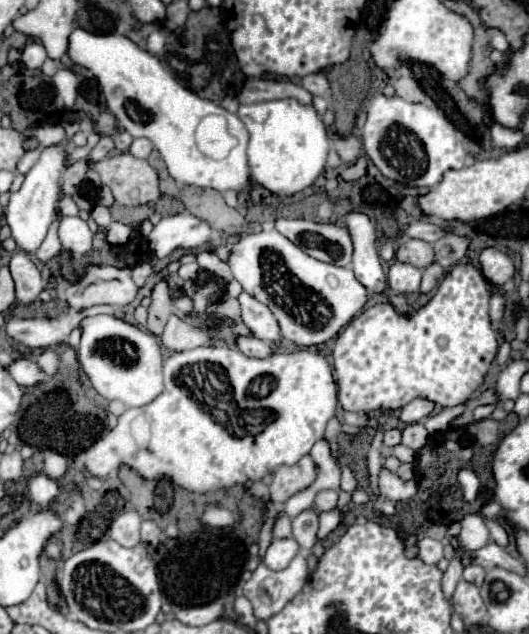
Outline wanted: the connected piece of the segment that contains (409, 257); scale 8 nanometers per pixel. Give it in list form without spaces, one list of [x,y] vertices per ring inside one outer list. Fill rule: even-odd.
[[[408,239],[404,241],[398,251],[396,251],[396,261],[402,263],[410,263],[414,267],[428,267],[430,263],[434,263],[434,251],[430,243],[424,243],[422,239]]]

